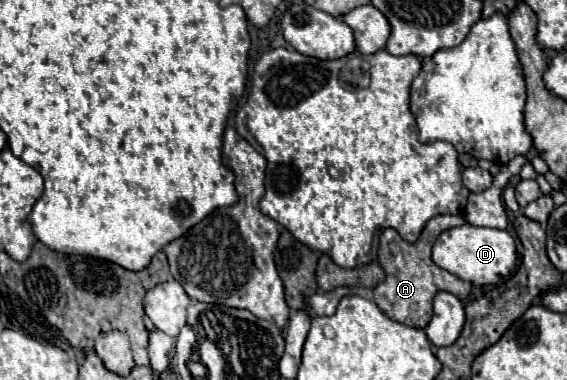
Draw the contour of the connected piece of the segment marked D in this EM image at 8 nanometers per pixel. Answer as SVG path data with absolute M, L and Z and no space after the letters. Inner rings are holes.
M463 223L459 227L443 231L437 237L437 241L433 243L433 261L441 269L461 277L463 281L469 281L473 285L493 285L501 283L515 269L517 249L513 237L507 231Z

